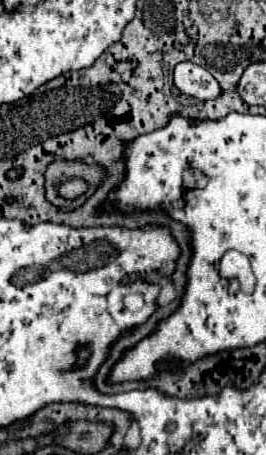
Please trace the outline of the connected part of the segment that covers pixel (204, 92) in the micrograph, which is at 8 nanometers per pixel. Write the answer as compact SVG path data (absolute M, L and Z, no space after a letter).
M179 62L175 66L175 86L199 100L213 100L223 94L219 82L203 66L193 62Z

